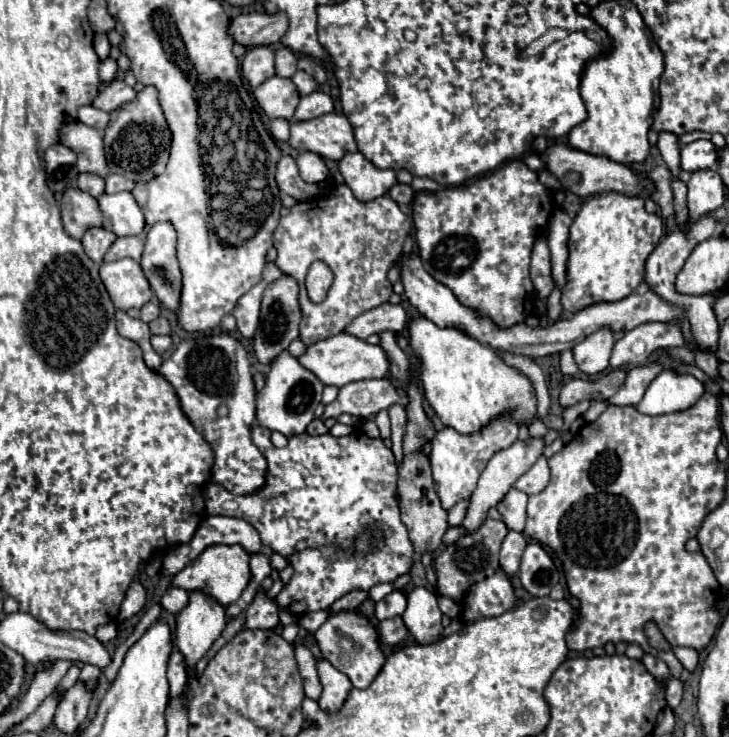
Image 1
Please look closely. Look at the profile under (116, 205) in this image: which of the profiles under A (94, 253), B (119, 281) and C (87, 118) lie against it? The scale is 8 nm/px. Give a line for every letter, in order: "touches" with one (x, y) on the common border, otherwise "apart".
A: touches (108, 230)
B: apart
C: apart

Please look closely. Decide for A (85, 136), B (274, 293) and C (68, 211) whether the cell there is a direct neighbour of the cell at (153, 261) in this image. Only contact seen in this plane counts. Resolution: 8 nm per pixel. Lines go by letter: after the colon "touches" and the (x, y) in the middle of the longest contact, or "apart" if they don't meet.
A: apart
B: apart
C: apart

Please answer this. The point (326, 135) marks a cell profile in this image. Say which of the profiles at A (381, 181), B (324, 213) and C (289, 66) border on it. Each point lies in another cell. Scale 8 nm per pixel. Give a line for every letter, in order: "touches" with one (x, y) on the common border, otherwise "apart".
A: touches (347, 152)
B: apart
C: apart

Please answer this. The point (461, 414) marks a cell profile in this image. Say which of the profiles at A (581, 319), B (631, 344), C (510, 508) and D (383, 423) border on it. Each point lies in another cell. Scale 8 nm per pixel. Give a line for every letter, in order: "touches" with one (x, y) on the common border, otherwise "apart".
A: touches (461, 332)
B: apart
C: apart
D: apart

